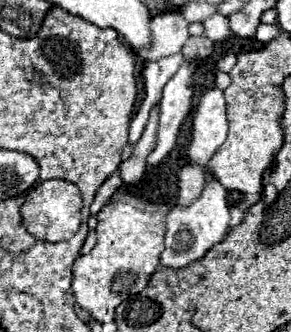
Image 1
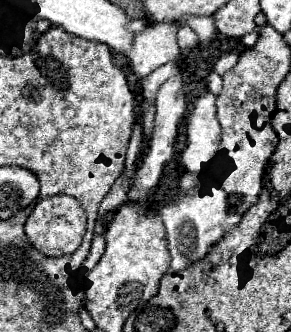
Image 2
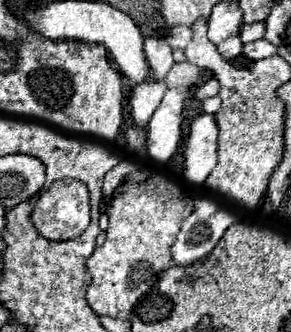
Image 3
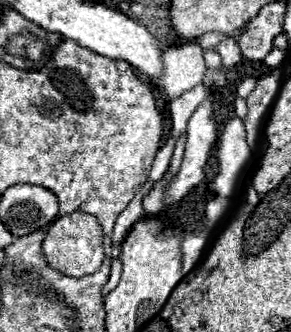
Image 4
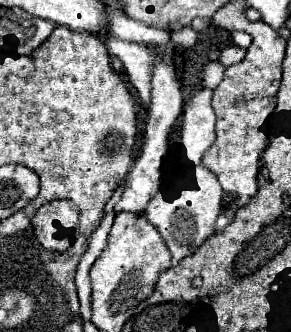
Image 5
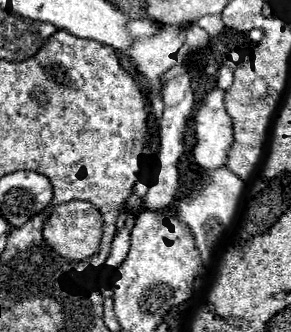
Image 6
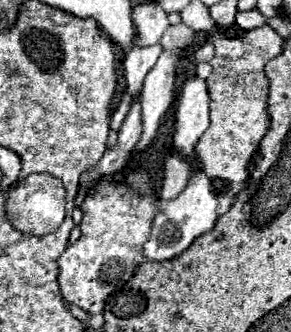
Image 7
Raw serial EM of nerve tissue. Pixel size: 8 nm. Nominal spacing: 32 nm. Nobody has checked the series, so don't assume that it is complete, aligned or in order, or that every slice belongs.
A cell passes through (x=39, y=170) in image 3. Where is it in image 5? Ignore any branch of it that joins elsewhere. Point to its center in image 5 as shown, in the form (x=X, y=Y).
(x=9, y=190)

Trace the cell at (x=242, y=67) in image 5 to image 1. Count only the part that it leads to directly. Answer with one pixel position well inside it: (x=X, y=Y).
(x=256, y=97)

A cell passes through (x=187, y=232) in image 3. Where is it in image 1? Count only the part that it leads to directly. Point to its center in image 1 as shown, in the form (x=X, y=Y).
(x=192, y=230)

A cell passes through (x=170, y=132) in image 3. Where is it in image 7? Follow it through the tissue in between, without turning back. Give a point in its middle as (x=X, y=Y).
(x=158, y=93)

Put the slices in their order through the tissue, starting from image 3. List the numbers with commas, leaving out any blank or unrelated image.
3, 7, 1, 4, 2, 6, 5

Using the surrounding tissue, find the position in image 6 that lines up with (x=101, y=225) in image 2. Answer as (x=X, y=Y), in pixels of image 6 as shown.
(x=121, y=228)

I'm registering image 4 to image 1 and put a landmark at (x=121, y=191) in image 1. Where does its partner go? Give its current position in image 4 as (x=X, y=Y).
(x=139, y=220)

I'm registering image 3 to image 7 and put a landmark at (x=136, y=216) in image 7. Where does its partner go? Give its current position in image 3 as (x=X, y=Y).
(x=163, y=217)

